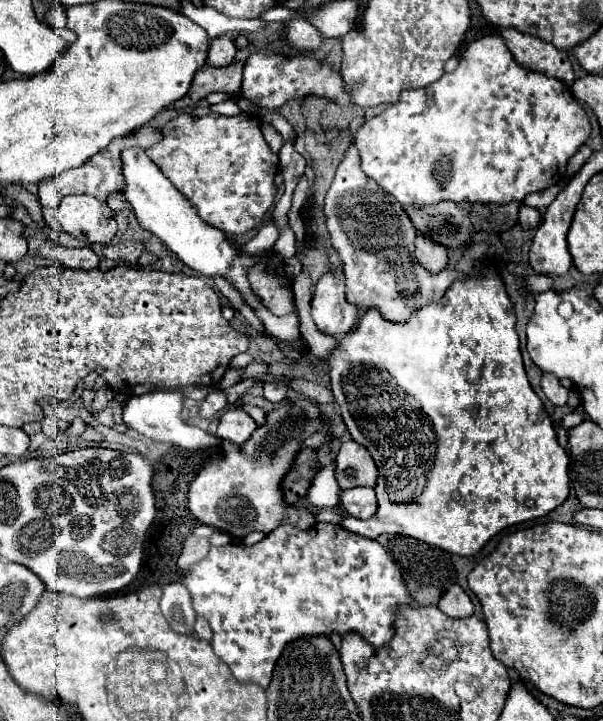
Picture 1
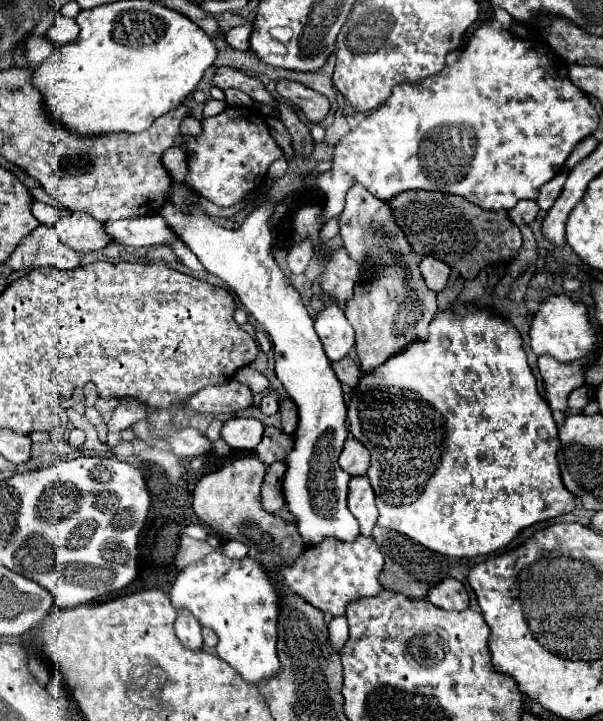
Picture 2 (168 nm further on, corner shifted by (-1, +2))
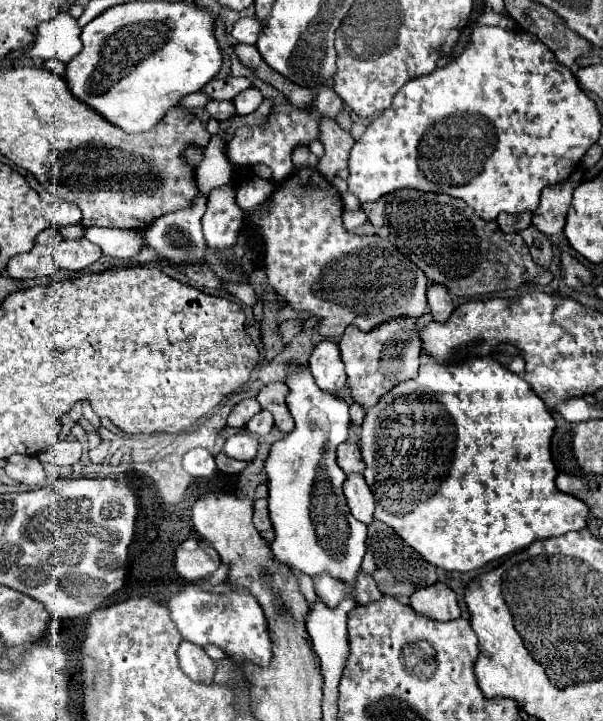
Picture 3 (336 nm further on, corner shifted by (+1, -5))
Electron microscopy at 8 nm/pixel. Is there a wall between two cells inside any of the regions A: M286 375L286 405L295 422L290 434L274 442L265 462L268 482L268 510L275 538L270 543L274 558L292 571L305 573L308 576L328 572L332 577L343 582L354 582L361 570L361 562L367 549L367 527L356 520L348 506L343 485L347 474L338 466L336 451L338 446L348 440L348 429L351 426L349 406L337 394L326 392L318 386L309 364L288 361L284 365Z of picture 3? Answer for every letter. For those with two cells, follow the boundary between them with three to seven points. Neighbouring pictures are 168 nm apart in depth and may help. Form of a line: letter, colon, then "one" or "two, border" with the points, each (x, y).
A: one

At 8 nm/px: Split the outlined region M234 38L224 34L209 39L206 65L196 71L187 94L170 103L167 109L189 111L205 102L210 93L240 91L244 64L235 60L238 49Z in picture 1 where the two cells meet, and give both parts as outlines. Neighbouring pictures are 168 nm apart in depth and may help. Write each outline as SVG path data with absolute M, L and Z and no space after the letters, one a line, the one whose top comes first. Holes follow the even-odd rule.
M227 34L214 37L210 40L206 64L213 68L227 67L235 60L236 49L234 36Z
M236 60L227 67L213 68L207 64L203 65L196 71L187 94L174 103L170 103L167 109L189 111L205 102L210 93L234 94L240 91L243 66L241 61Z

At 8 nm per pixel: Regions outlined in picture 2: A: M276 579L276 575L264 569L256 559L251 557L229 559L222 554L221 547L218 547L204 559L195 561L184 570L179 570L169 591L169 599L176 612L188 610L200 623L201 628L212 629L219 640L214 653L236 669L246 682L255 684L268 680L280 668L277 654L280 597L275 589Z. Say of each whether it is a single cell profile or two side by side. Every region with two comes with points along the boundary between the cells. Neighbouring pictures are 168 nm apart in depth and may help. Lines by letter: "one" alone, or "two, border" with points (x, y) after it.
A: one

